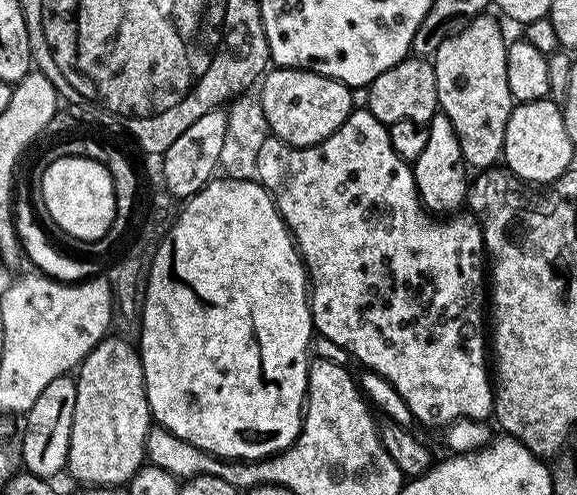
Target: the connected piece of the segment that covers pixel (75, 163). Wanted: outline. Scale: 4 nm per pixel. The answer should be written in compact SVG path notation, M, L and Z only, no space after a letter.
M65 155L43 171L43 180L37 188L43 201L43 211L75 241L108 238L115 220L115 194L110 170L98 159L84 159L81 155Z

